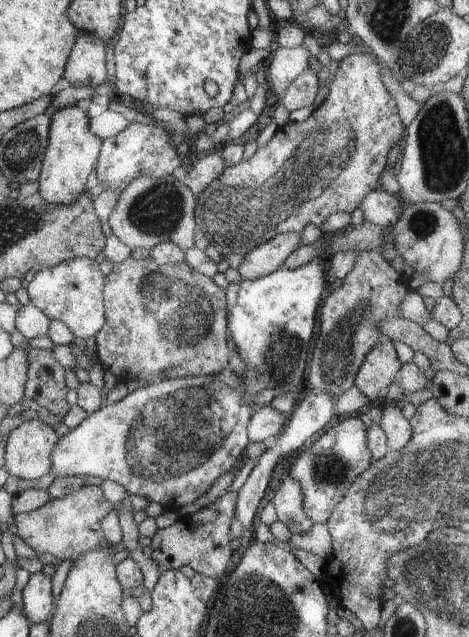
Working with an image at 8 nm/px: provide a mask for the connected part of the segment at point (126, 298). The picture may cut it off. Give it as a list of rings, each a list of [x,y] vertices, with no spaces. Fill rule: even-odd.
[[[132,257],[123,260],[123,263],[111,265],[112,270],[105,275],[105,285],[103,286],[103,299],[105,306],[105,323],[95,334],[96,357],[102,367],[110,370],[119,380],[128,381],[133,379],[143,379],[149,384],[163,380],[175,378],[186,378],[187,376],[216,376],[223,372],[229,364],[229,359],[233,355],[233,350],[229,348],[229,333],[227,327],[227,302],[226,291],[220,289],[213,281],[212,277],[203,275],[185,261],[176,264],[159,265],[151,257],[145,260],[134,260]]]

